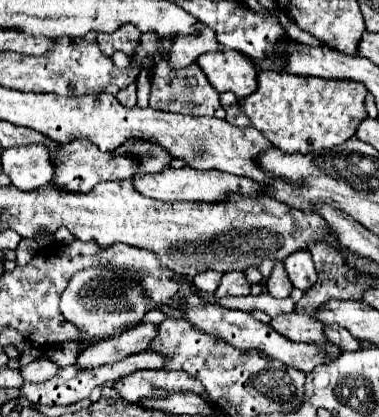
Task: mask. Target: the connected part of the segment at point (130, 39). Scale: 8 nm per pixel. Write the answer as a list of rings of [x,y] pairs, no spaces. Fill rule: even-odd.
[[[125,24],[111,34],[97,34],[99,50],[109,58],[115,52],[125,52],[127,56],[133,56],[139,40],[141,40],[141,32],[131,24]]]

